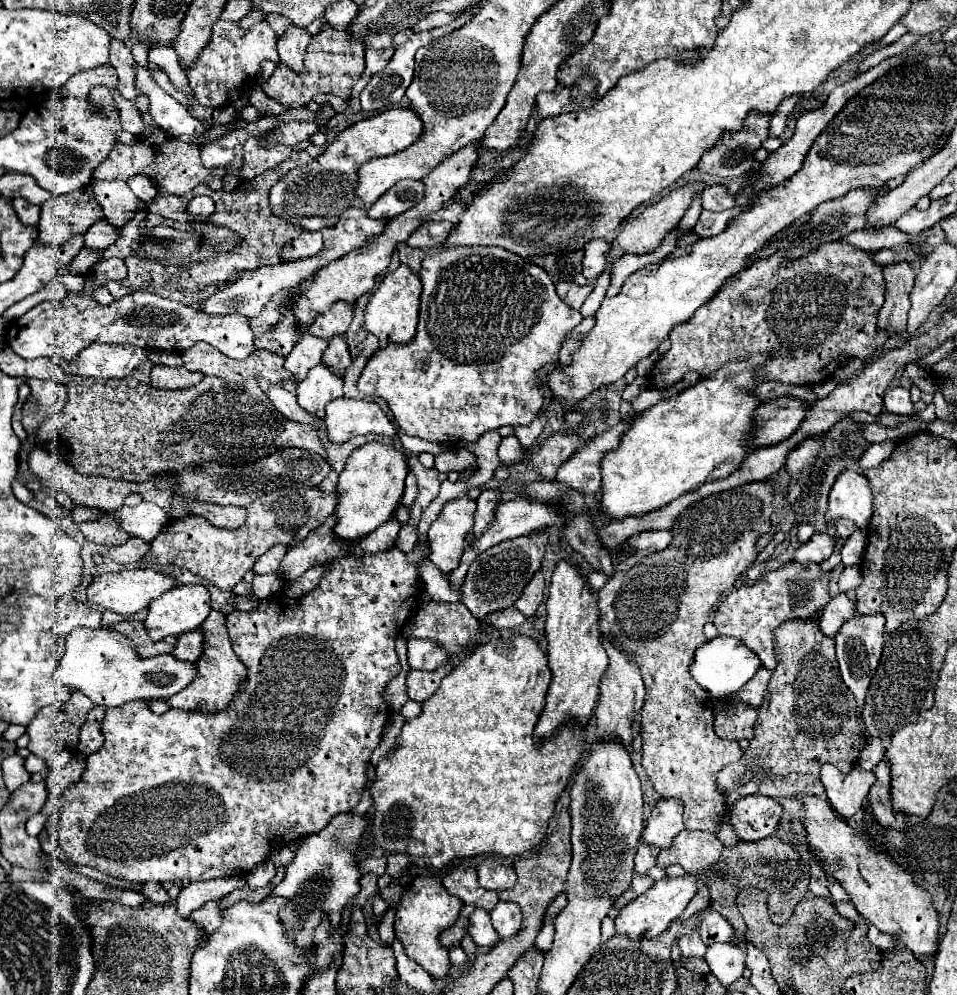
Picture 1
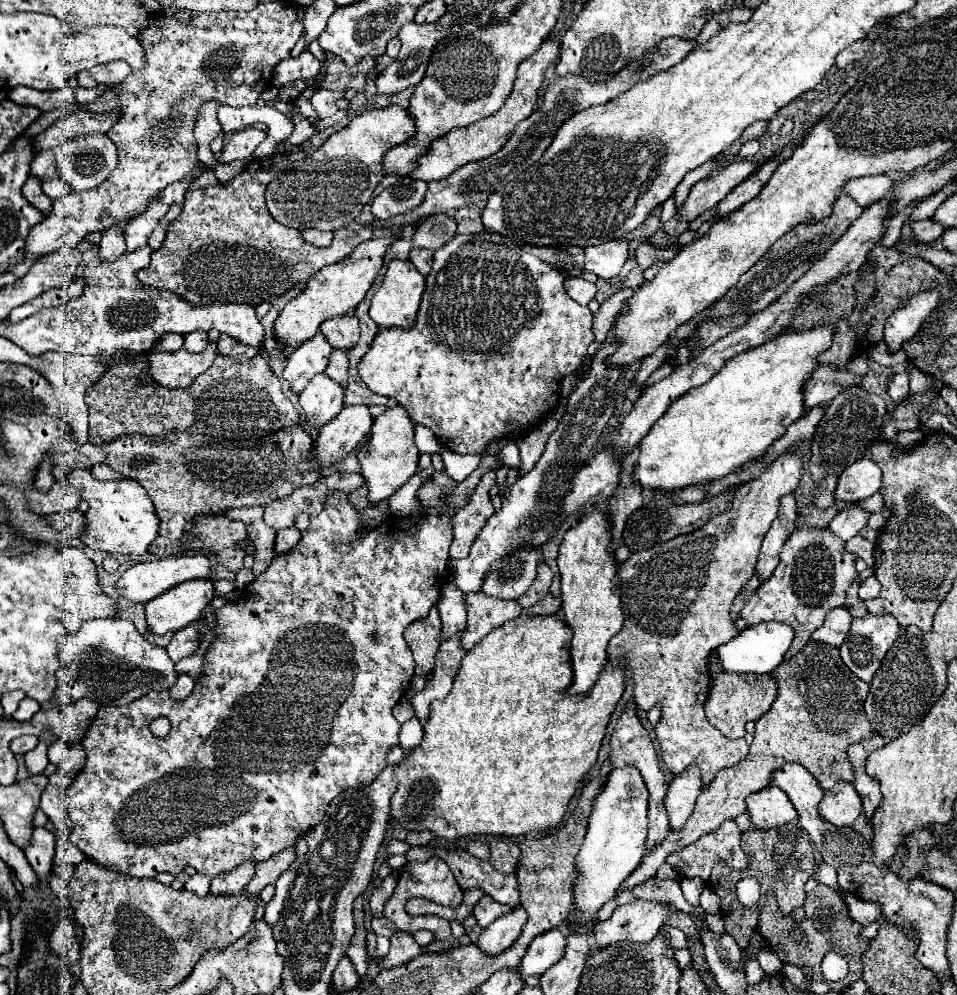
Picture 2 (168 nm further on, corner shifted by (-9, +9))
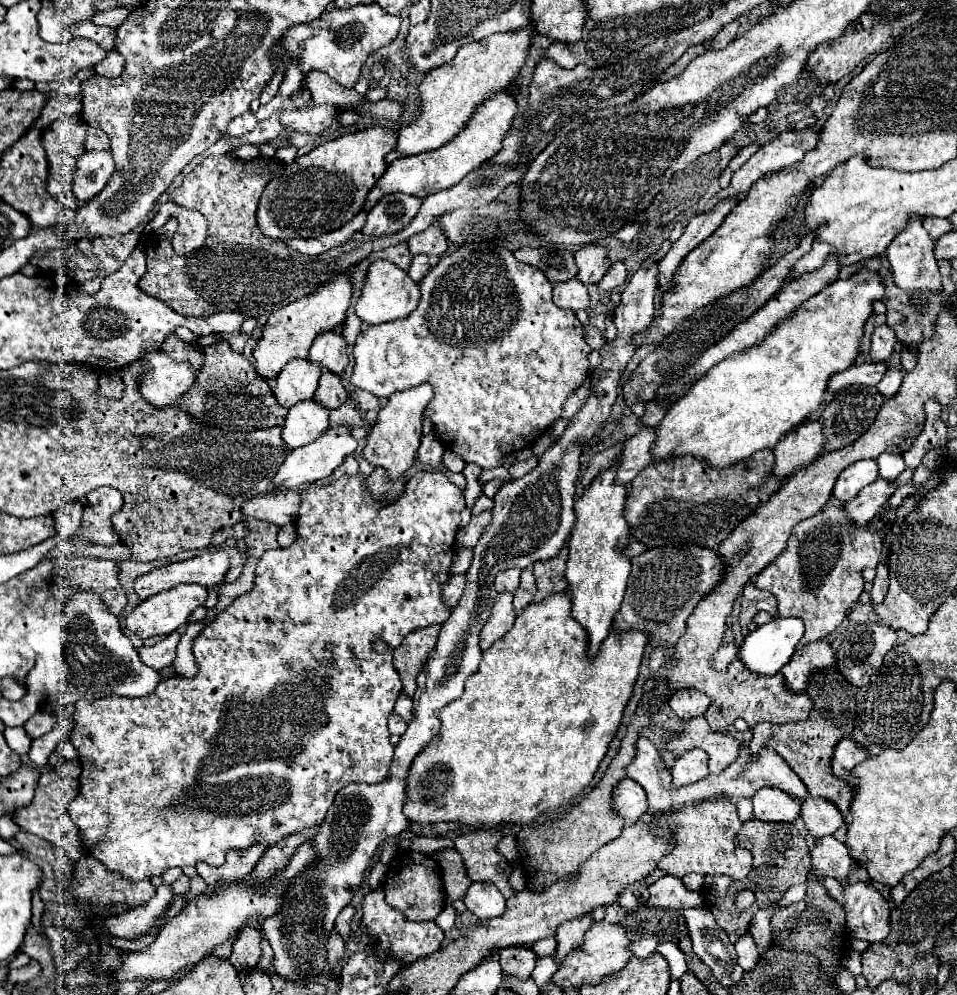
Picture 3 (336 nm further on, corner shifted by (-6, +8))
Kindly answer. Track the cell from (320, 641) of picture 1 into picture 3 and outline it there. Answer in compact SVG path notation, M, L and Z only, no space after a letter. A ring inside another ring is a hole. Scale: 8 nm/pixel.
M440 471L416 473L406 483L406 493L384 507L364 491L364 479L366 477L358 473L354 477L342 477L328 487L308 487L308 493L302 495L302 505L296 519L298 539L286 549L266 551L258 563L252 591L236 597L236 601L218 613L194 641L192 651L198 663L196 677L186 679L174 675L160 681L154 693L140 699L108 697L94 703L84 699L76 703L76 737L72 731L70 741L78 749L82 775L78 797L68 805L68 813L78 827L84 851L102 861L106 869L122 873L122 877L130 881L142 881L154 875L162 875L170 867L194 867L200 861L210 867L218 867L230 849L248 849L252 845L270 847L298 833L298 829L320 825L338 789L346 787L348 783L378 783L388 777L390 761L394 755L394 745L390 743L388 731L388 715L402 691L400 675L392 665L392 647L398 647L410 631L428 627L432 623L442 625L448 619L450 609L442 605L442 585L448 579L448 569L454 557L454 537L460 525L460 511L466 503L462 489L450 483L448 477ZM376 637L388 643L390 649L386 653L372 651L370 643Z

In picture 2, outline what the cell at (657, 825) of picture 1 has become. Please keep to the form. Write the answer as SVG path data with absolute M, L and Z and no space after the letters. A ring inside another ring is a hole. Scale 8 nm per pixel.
M695 764L671 780L669 792L665 798L671 828L681 828L685 820L691 816L693 804L701 792L701 786L703 786L701 770Z

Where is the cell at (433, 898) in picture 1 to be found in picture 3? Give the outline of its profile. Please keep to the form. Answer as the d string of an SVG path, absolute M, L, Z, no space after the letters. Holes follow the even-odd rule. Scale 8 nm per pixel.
M402 851L390 863L386 879L384 879L386 903L398 909L410 921L426 921L436 919L444 907L444 881L438 861L418 851Z

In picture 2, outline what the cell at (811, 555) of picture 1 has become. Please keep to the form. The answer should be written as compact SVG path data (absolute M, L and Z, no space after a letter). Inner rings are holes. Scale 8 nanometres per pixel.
M849 504L829 522L827 528L831 532L835 532L841 540L847 542L867 526L869 516L871 516L871 512L863 510L859 504Z

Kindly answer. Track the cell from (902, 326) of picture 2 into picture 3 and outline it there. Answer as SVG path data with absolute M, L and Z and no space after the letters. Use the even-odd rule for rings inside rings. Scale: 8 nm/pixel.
M882 325L880 329L874 329L872 333L872 347L870 347L870 357L874 361L880 361L884 363L892 351L894 351L894 345L896 345L896 333L888 327L888 325Z

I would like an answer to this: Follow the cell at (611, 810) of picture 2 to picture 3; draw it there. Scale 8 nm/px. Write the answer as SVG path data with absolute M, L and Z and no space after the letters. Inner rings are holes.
M622 779L612 791L612 813L626 823L636 823L646 813L646 805L644 789L632 779Z

